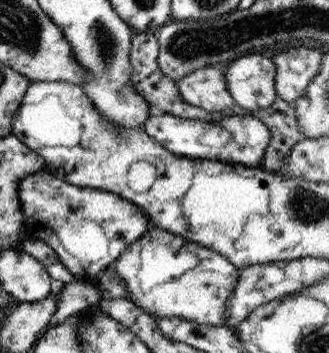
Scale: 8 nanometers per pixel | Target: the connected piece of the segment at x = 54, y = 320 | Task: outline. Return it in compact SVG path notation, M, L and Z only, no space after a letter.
M67 283L59 291L56 310L47 327L63 322L70 315L84 313L86 308L97 303L100 303L99 297L88 283Z

